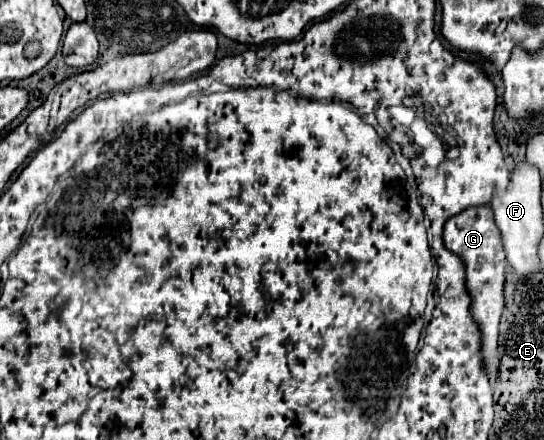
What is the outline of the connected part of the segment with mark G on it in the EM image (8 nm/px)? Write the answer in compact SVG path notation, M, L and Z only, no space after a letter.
M467 208L445 222L443 242L449 252L461 258L467 276L467 292L471 296L471 316L481 332L481 356L487 376L495 382L499 378L499 320L503 314L503 282L505 282L505 256L499 240L499 228L493 220L491 208Z

